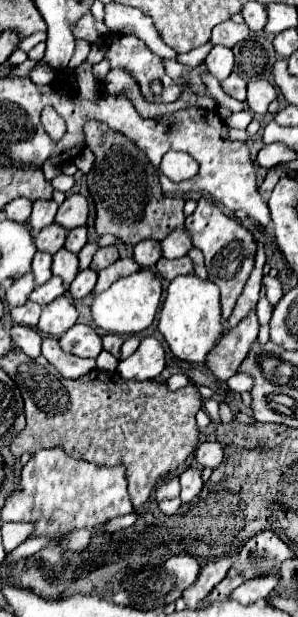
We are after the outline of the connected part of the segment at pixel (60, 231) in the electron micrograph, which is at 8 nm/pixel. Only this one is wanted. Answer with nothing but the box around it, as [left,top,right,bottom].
[34,223,66,255]

